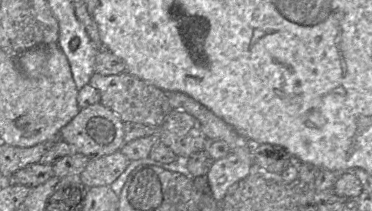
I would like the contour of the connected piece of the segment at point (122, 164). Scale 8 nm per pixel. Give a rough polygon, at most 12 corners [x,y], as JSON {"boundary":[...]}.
{"boundary":[[120,151],[89,159],[79,175],[88,188],[110,186],[130,160]]}

